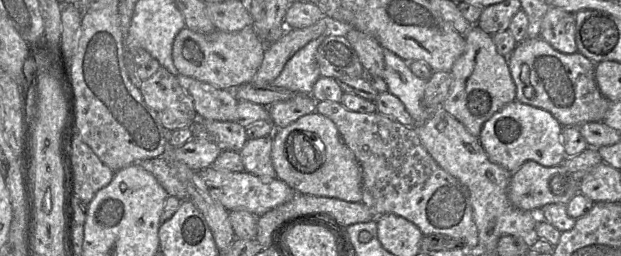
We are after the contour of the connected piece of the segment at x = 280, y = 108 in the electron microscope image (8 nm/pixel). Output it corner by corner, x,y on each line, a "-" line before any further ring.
312,94
296,95
268,107
270,122
276,129
284,128
300,117
316,111
317,101

